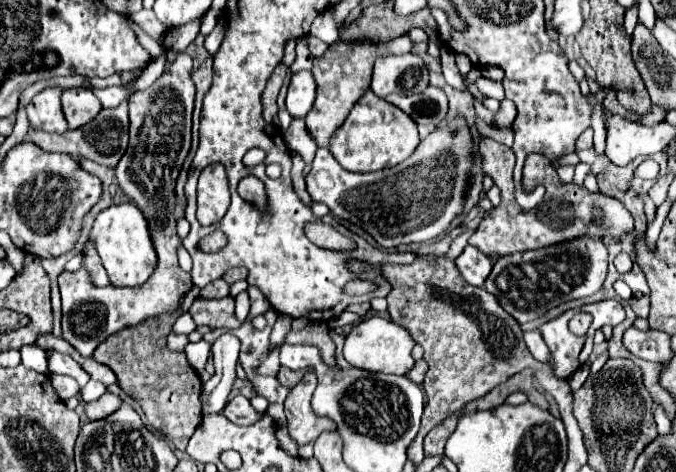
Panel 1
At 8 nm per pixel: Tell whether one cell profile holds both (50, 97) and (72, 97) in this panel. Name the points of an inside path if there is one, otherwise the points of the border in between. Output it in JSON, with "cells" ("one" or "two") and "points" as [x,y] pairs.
{"cells":"two","points":[[64,89],[62,93],[62,109],[70,129]]}

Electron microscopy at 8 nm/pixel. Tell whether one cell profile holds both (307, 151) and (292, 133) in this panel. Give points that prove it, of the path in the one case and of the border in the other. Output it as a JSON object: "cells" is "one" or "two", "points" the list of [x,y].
{"cells":"one","points":[[297,143]]}

